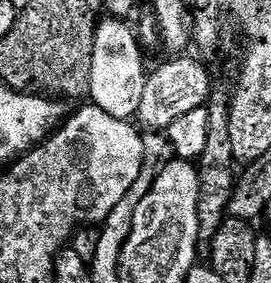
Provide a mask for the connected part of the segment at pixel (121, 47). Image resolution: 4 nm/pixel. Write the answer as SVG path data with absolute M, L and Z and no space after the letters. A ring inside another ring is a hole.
M104 18L97 23L94 38L94 58L89 78L91 103L106 114L119 120L131 121L137 115L142 101L142 90L146 87L147 75L144 70L142 44L137 33L120 18Z

